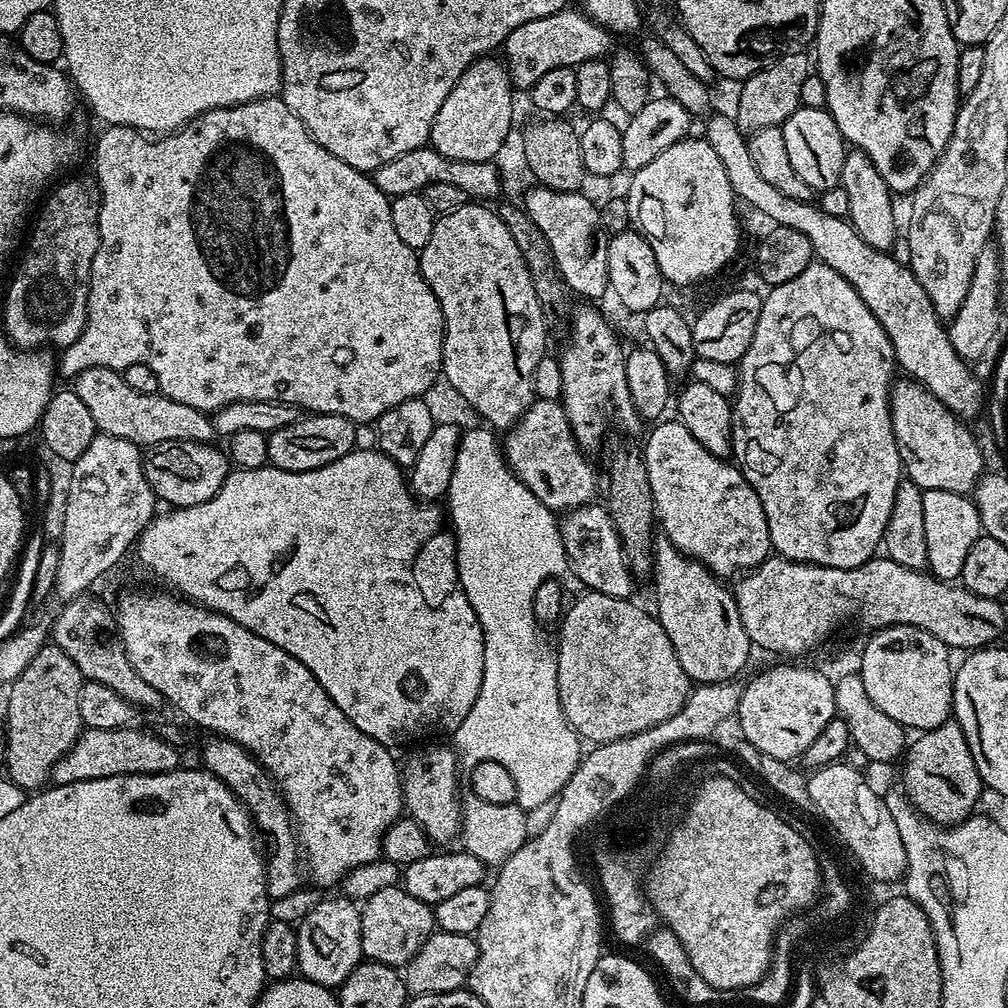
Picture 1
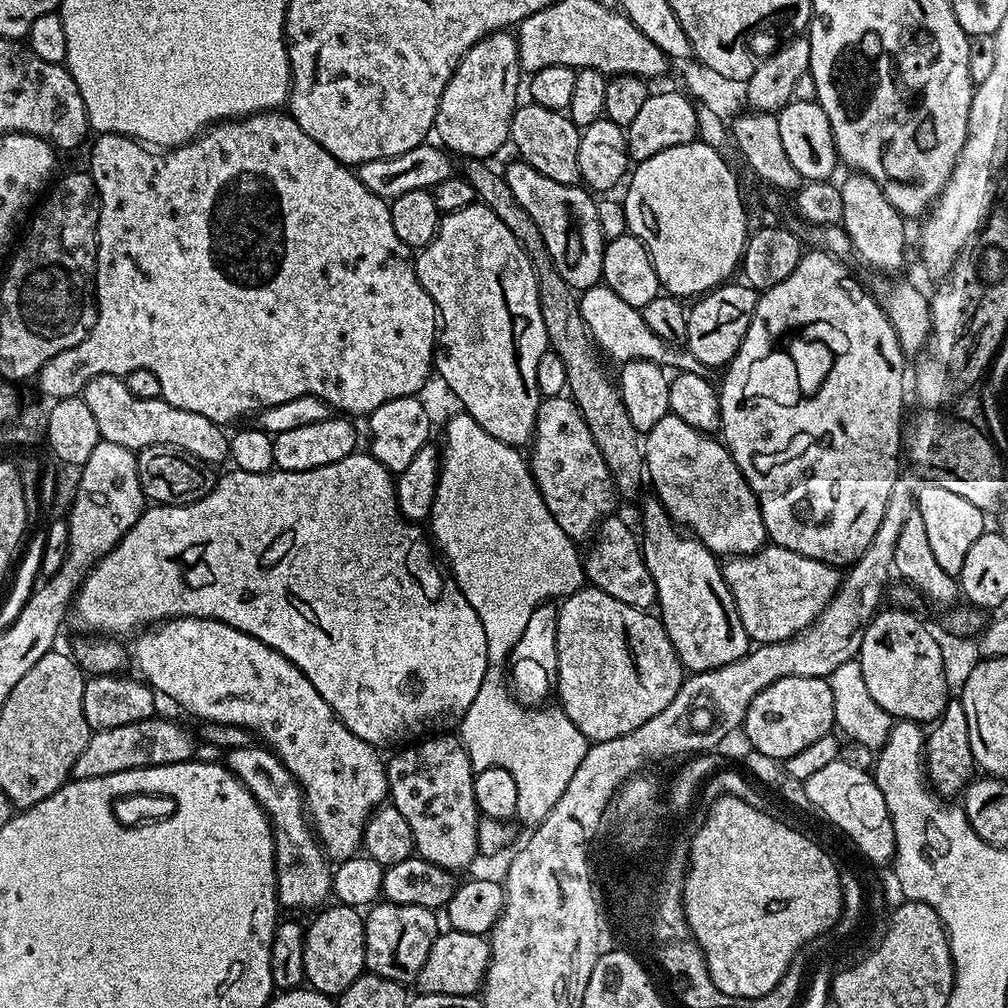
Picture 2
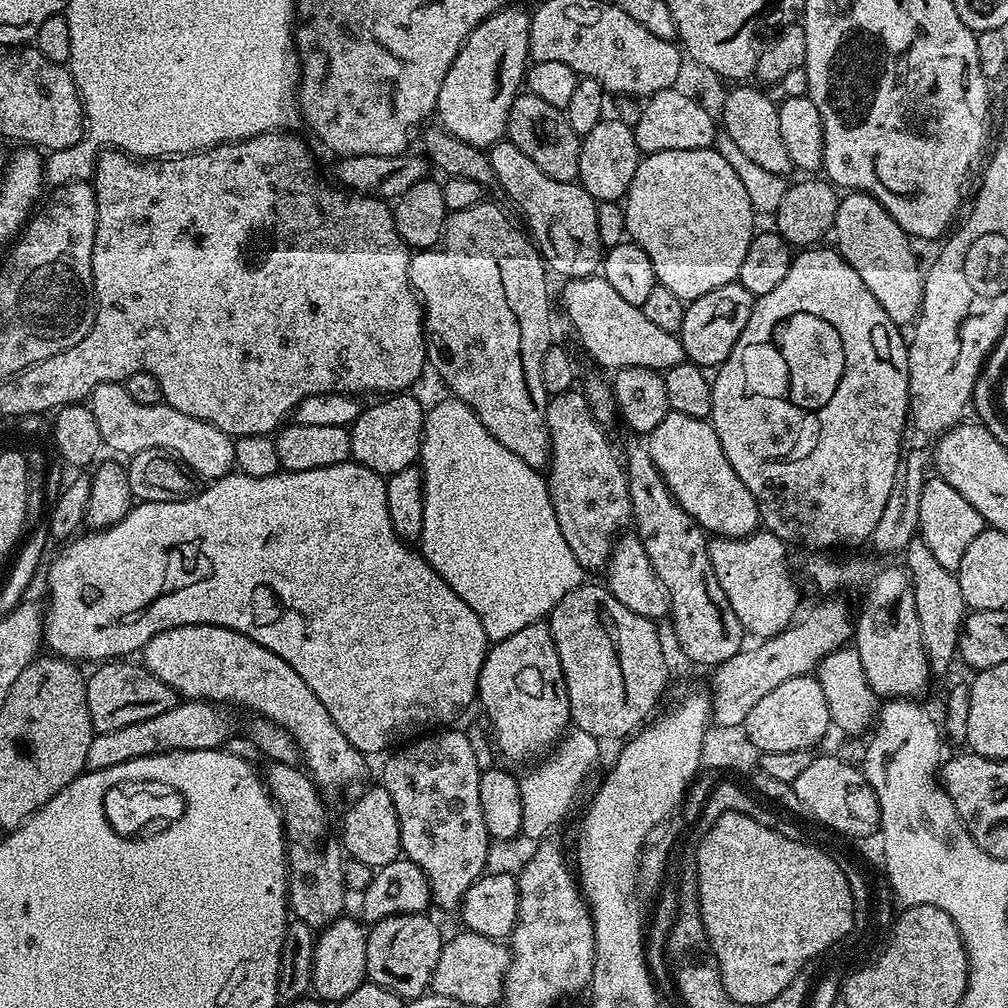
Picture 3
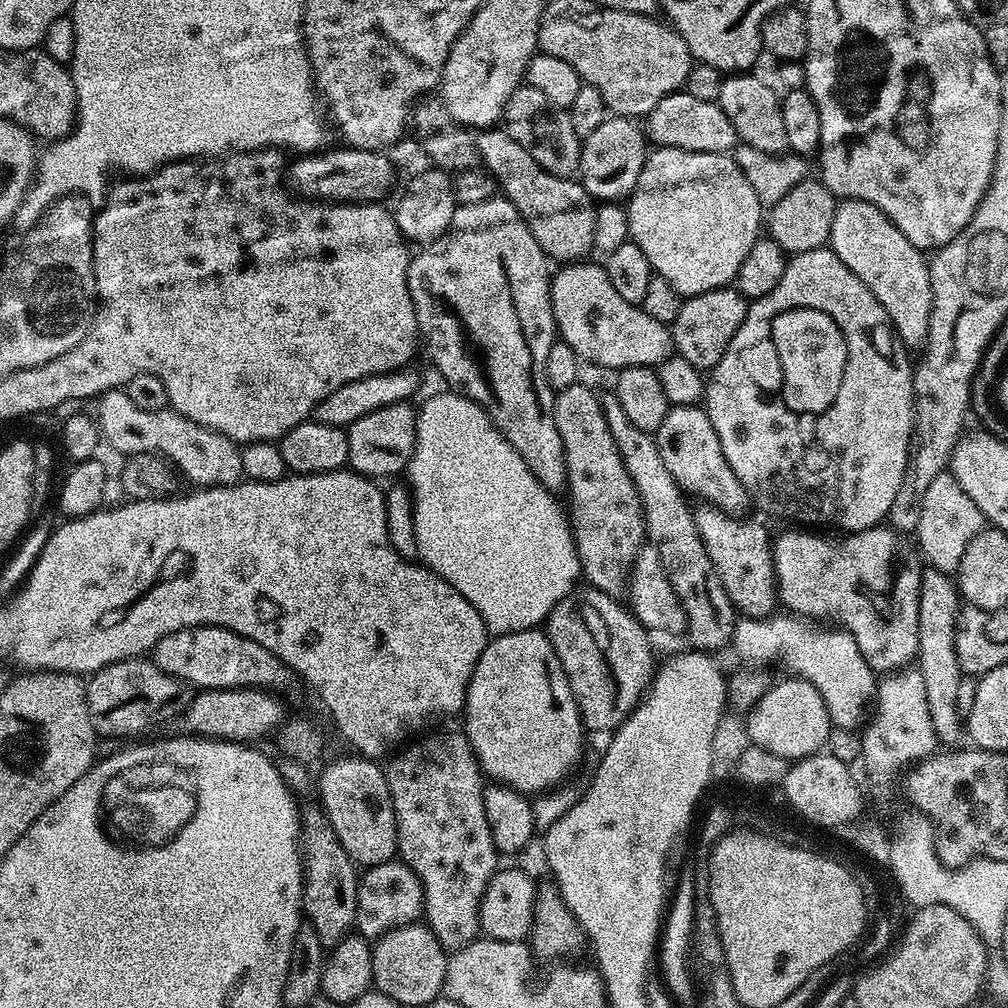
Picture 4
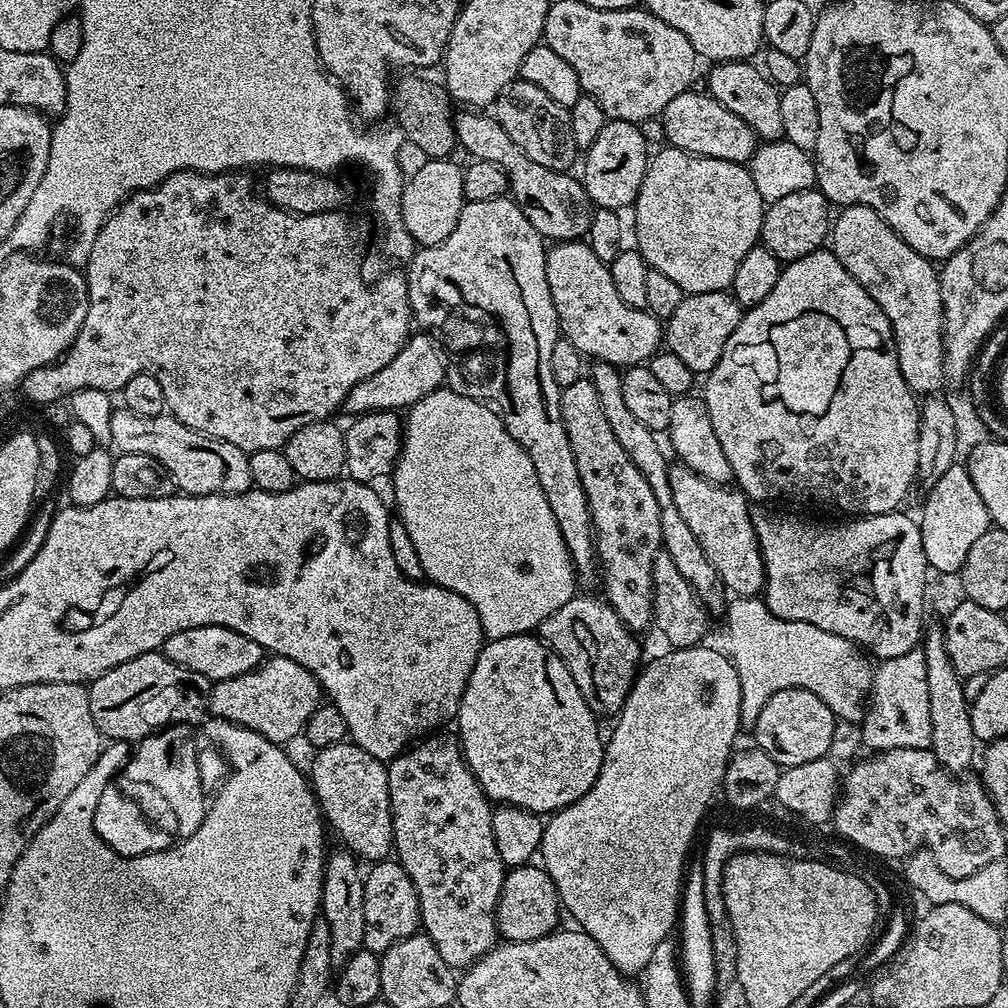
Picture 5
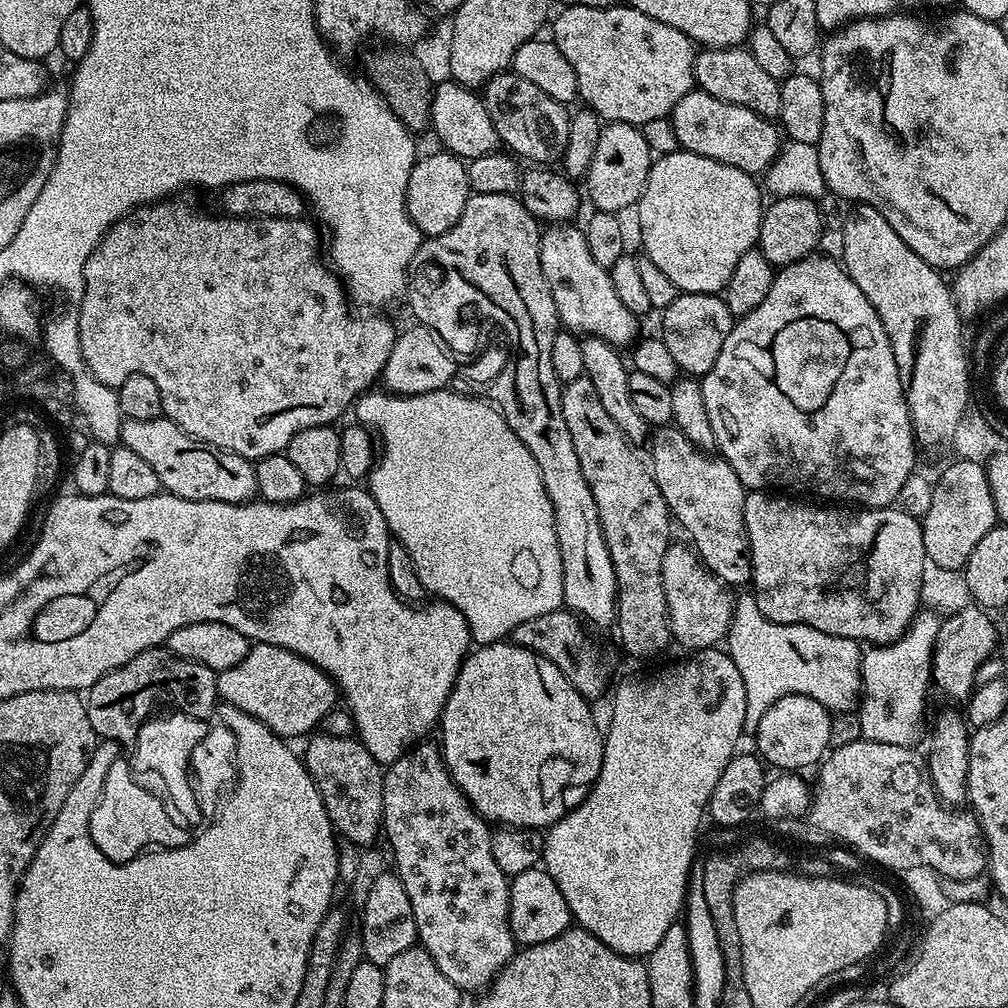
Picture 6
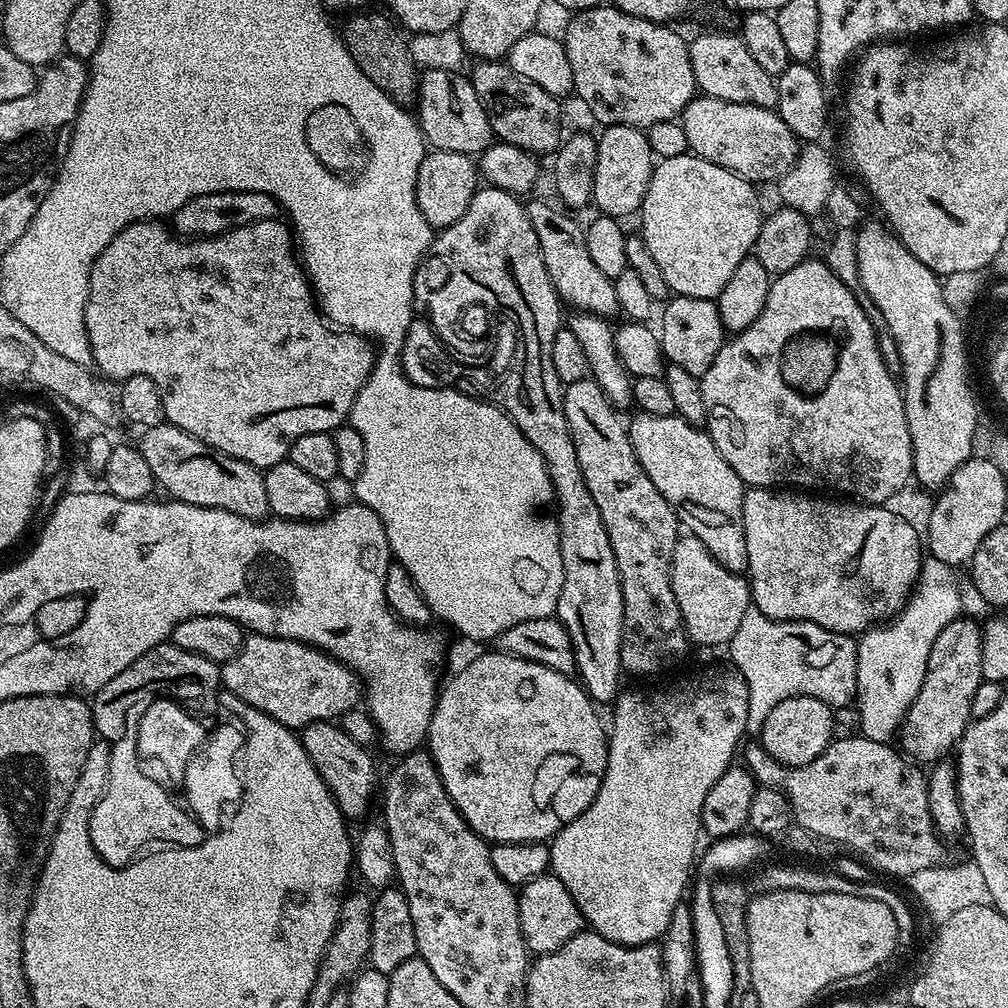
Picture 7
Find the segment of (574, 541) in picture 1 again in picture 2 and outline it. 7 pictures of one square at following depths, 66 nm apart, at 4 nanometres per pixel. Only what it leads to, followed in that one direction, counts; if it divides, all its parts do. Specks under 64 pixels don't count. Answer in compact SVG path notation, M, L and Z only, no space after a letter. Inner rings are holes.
M613 514L599 525L596 545L582 560L582 572L591 587L610 594L610 598L618 598L618 602L626 602L635 608L651 609L656 604L656 587L650 570L646 570L644 555L640 552L640 540L637 533L628 529L624 520Z

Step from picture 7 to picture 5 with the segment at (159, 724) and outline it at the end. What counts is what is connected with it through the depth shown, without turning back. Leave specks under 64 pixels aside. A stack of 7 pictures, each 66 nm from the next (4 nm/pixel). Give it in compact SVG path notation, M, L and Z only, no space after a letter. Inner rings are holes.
M169 726L139 741L122 769L122 780L128 783L126 792L135 798L139 792L166 792L168 800L176 800L176 814L180 818L184 837L194 834L192 829L192 792L206 792L199 776L198 744L192 741L193 729L188 726Z

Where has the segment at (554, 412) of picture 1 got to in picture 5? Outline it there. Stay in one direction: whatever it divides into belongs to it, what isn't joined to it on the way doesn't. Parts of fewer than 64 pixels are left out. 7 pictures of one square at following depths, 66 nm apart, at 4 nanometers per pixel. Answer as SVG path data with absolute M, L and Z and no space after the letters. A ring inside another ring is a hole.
M582 378L574 382L574 386L563 388L560 409L566 434L570 438L570 450L574 450L574 458L578 462L578 478L582 478L582 490L586 490L588 495L592 531L596 538L596 559L602 569L602 584L604 580L603 599L633 634L640 634L647 624L649 627L653 623L652 560L662 548L662 522L658 500L654 498L654 492L650 490L634 462L630 462L626 450L622 450L618 438L614 438L614 430L610 430L610 425L606 423L602 406L598 402L598 390L594 390L591 379Z

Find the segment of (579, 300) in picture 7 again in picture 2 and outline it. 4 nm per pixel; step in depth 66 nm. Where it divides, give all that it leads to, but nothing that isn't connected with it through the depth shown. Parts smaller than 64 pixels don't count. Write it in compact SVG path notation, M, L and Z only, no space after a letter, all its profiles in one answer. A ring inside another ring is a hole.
M597 286L595 288L585 288L579 293L580 313L588 327L588 334L592 337L594 344L601 353L613 356L616 362L625 360L649 360L655 364L663 364L665 369L676 372L689 372L699 376L708 376L710 370L694 354L688 352L687 347L673 346L658 338L646 326L639 308L630 306L630 302L622 302L614 290Z

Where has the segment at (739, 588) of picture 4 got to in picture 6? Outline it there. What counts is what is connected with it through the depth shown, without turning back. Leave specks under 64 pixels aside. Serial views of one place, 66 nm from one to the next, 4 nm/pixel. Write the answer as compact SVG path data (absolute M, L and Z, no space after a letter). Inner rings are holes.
M664 426L657 432L660 433L656 437L655 435L651 437L653 440L650 471L675 523L679 527L681 524L688 531L689 538L687 539L696 555L700 557L700 563L708 571L714 573L723 584L747 585L752 579L752 553L748 550L748 531L744 521L744 497L746 495L744 483L738 478L738 474L734 474L734 470L723 458L695 448L690 438L686 438L679 428Z

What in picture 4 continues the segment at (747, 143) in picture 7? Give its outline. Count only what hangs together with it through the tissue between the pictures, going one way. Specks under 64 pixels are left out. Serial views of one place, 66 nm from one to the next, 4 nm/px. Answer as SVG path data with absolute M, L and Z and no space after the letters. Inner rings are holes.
M689 90L671 92L646 117L646 136L653 145L662 148L681 148L691 152L723 152L731 153L737 147L736 131L720 109L719 103L703 100Z

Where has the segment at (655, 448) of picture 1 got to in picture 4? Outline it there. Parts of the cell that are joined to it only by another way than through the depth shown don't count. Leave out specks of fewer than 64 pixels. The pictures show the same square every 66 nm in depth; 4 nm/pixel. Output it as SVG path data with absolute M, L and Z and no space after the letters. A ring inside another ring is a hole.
M695 404L669 407L654 439L662 454L662 462L666 462L666 470L674 474L674 482L678 482L689 497L697 496L697 501L729 514L743 513L740 511L749 507L749 494L742 482L738 482L734 470L730 470L730 462L726 462L726 454L722 454L722 442L718 442L718 434L714 434L714 426L703 407Z

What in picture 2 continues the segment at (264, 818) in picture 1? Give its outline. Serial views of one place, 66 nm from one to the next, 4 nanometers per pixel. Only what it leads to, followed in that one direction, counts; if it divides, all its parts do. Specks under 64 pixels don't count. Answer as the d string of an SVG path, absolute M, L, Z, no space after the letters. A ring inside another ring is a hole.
M253 743L241 748L229 748L226 756L226 767L244 783L246 790L250 790L268 815L275 842L277 903L281 907L319 909L327 903L326 898L331 897L332 868L307 819L306 802L299 782L267 746Z

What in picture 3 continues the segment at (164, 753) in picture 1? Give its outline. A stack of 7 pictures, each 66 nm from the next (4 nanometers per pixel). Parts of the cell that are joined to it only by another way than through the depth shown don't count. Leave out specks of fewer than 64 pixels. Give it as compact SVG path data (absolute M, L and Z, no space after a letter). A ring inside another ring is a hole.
M189 700L177 703L175 708L166 710L162 714L154 714L154 718L146 718L146 722L134 722L131 726L122 726L122 730L95 733L90 742L90 751L86 753L86 769L93 772L106 770L110 766L118 766L122 762L130 762L134 758L146 758L163 752L177 752L178 750L206 750L227 745L232 735L237 735L237 713L231 707L213 704L206 700Z

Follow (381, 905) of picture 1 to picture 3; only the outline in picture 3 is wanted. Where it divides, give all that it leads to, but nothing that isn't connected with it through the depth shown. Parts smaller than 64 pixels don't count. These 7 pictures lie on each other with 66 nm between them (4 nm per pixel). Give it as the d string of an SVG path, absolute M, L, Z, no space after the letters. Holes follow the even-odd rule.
M424 912L414 914L398 914L390 918L382 918L377 924L367 929L368 941L366 942L366 970L367 979L373 984L382 986L394 994L398 994L401 1000L407 1002L417 1000L419 996L429 991L434 966L438 966L438 954L442 954L445 937L440 936L440 928Z

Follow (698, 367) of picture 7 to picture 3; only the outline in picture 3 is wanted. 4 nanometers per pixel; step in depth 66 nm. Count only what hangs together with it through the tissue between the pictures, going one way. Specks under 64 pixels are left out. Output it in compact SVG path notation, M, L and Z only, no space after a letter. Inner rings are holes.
M739 282L718 286L718 290L710 290L710 294L702 294L702 298L691 301L684 309L678 333L685 357L705 370L723 364L730 350L734 350L734 342L738 342L742 330L746 330L746 322L750 322L753 303L750 290Z

